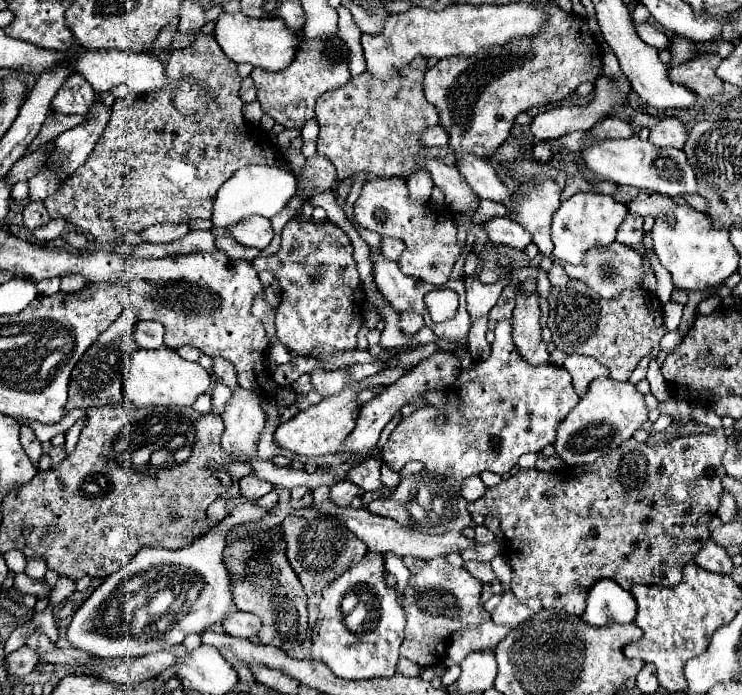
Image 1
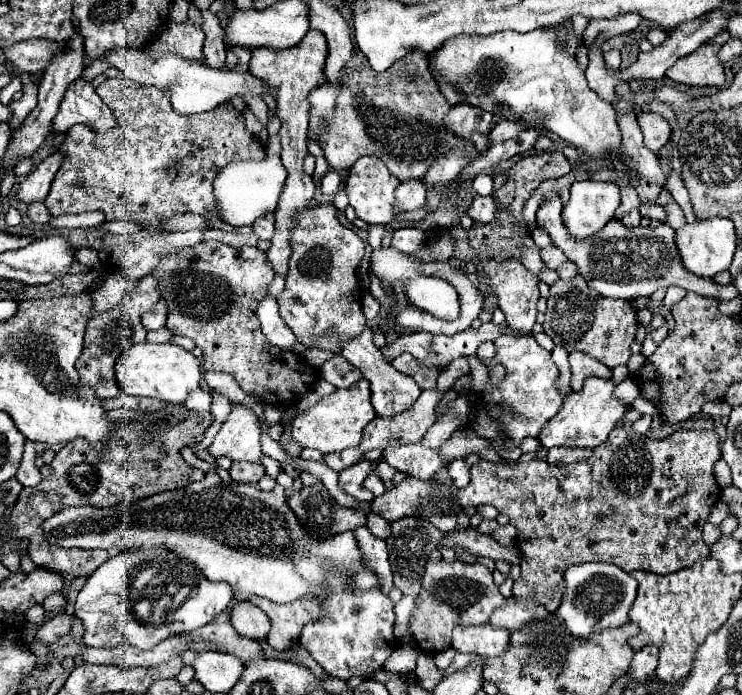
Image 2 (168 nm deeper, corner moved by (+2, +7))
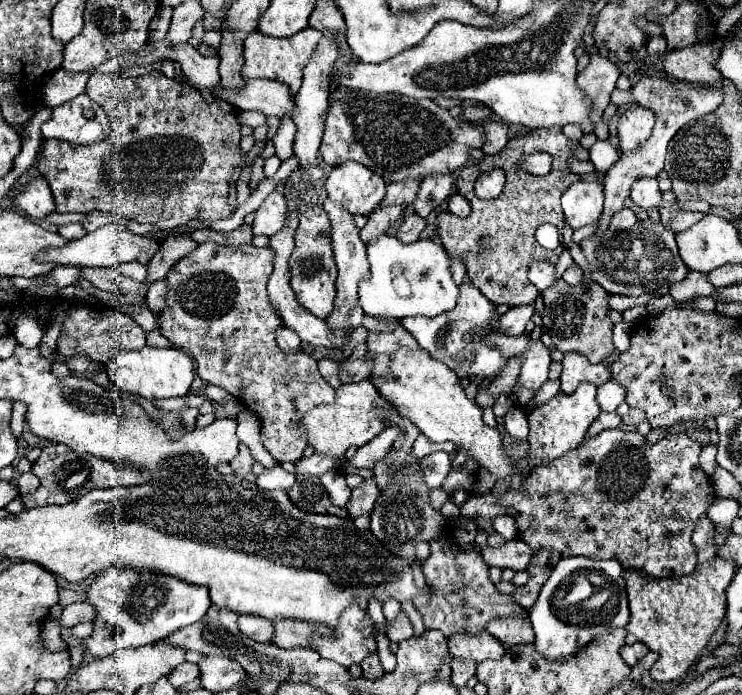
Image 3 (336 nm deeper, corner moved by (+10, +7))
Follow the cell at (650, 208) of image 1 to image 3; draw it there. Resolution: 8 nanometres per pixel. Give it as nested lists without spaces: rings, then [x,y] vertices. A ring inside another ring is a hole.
[[[679,211],[671,221],[669,221],[669,227],[679,233],[679,231],[685,231],[689,225],[697,223],[699,219],[703,217],[703,213],[689,213],[689,211]]]

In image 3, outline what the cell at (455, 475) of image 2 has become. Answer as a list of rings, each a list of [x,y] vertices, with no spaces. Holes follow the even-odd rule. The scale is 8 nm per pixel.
[[[443,451],[431,453],[427,457],[421,459],[421,467],[423,467],[423,475],[425,475],[425,483],[429,489],[439,489],[445,481],[445,477],[451,471],[451,461],[449,455]]]

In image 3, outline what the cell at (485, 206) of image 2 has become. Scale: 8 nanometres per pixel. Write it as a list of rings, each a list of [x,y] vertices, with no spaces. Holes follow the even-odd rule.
[[[455,193],[455,195],[449,197],[447,203],[449,203],[449,211],[451,211],[453,215],[457,215],[457,217],[469,217],[471,205],[469,205],[469,201],[467,201],[463,195]]]

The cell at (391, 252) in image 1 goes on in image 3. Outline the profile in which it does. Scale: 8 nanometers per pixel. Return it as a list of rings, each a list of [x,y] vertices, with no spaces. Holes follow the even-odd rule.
[[[407,215],[401,223],[401,227],[397,229],[397,239],[401,239],[401,243],[415,243],[419,239],[419,233],[423,231],[425,221],[419,215]]]

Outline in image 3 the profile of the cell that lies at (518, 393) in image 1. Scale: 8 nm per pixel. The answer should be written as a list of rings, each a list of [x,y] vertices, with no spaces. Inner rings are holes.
[[[529,339],[529,347],[521,355],[521,371],[519,371],[517,385],[537,391],[549,379],[547,377],[549,363],[551,363],[549,349],[541,341]]]

